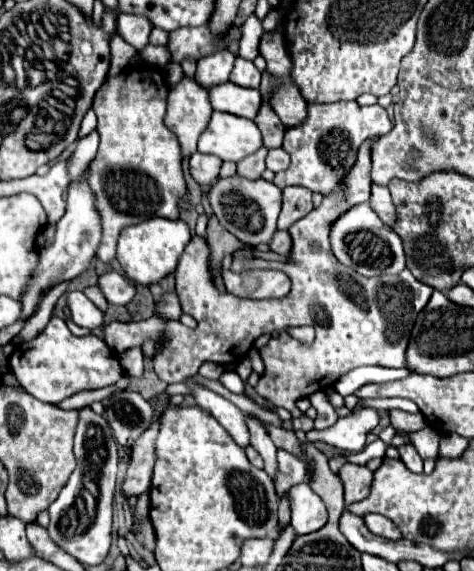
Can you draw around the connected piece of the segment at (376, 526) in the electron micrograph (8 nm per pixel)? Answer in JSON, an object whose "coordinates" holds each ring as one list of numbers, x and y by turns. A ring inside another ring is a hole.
{"coordinates":[[367,514,365,516,365,524,377,536,383,536,387,540,401,540,399,528,395,528,395,524,389,518,381,516,381,514]]}

